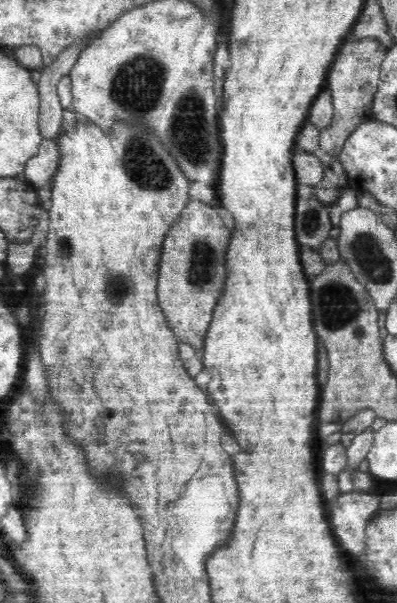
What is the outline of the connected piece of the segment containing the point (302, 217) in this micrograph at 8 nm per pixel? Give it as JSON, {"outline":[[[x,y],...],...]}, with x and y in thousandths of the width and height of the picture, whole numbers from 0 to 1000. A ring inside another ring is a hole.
{"outline":[[[791,325],[768,332],[751,328],[741,363],[743,393],[753,410],[801,416],[836,380],[829,345]]]}

